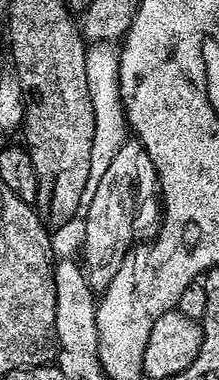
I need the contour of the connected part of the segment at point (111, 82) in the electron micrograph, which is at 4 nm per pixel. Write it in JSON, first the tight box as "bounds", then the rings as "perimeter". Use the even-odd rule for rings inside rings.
{"bounds":[81,43,129,207],"perimeter":[[[96,43],[86,55],[86,83],[90,87],[90,103],[94,107],[94,147],[90,147],[90,175],[82,191],[81,206],[87,207],[98,191],[98,179],[110,167],[110,159],[118,155],[124,142],[129,140],[128,121],[124,118],[124,108],[120,102],[120,55],[112,43]]]}

